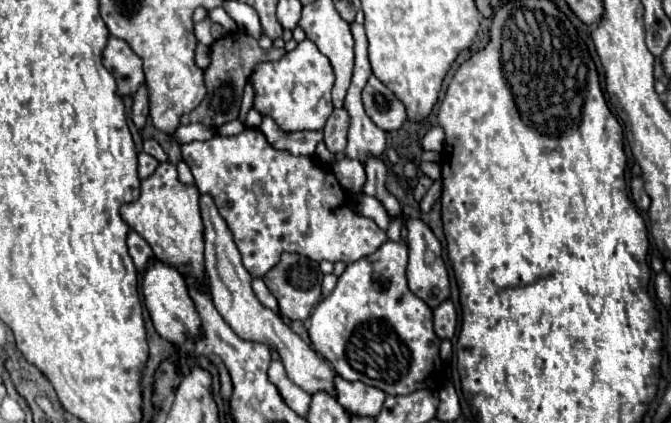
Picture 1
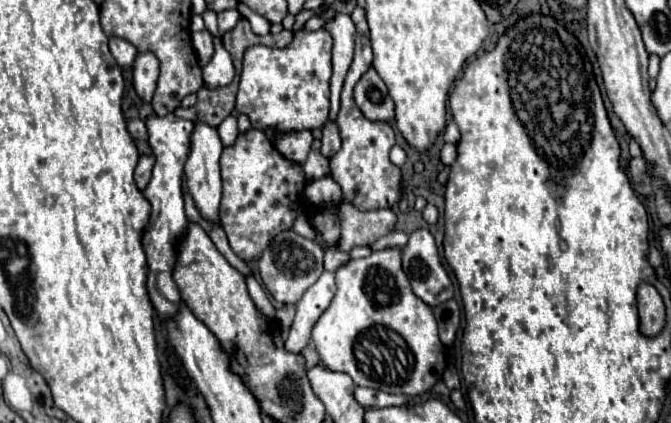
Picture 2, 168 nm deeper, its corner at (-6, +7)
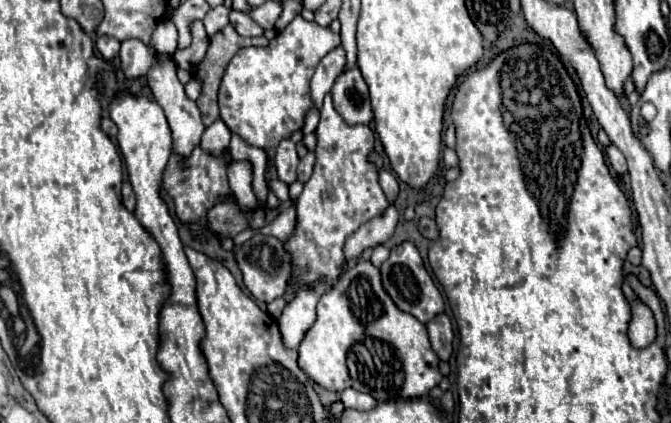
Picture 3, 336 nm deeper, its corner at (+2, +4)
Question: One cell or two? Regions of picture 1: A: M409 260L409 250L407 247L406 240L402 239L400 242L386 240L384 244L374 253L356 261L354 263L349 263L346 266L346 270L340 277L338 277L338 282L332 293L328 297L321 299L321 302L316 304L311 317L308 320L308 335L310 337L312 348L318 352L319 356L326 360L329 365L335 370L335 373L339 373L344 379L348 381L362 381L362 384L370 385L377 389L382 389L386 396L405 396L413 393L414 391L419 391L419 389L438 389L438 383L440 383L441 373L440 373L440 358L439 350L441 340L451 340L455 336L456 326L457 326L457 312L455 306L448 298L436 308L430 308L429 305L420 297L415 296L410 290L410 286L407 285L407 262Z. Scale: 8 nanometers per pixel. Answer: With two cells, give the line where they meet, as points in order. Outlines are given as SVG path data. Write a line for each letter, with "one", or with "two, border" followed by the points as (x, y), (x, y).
A: two, border (433, 308), (433, 331), (439, 337)

